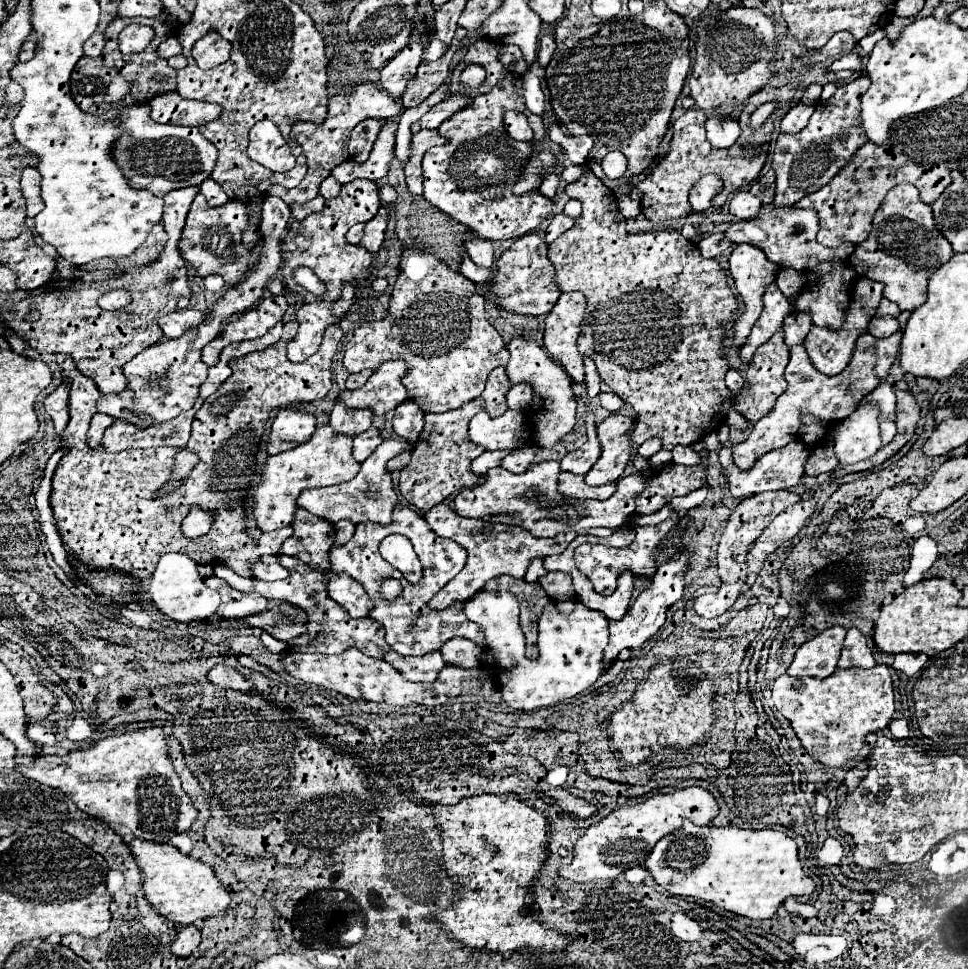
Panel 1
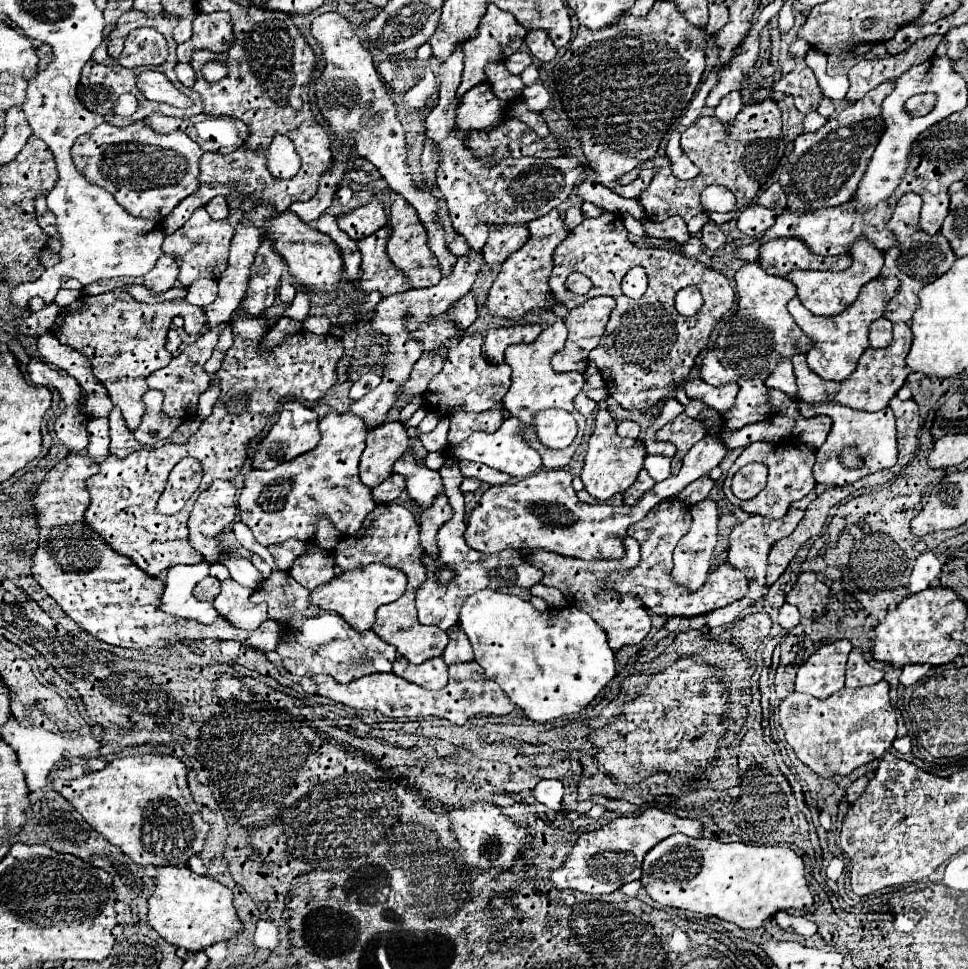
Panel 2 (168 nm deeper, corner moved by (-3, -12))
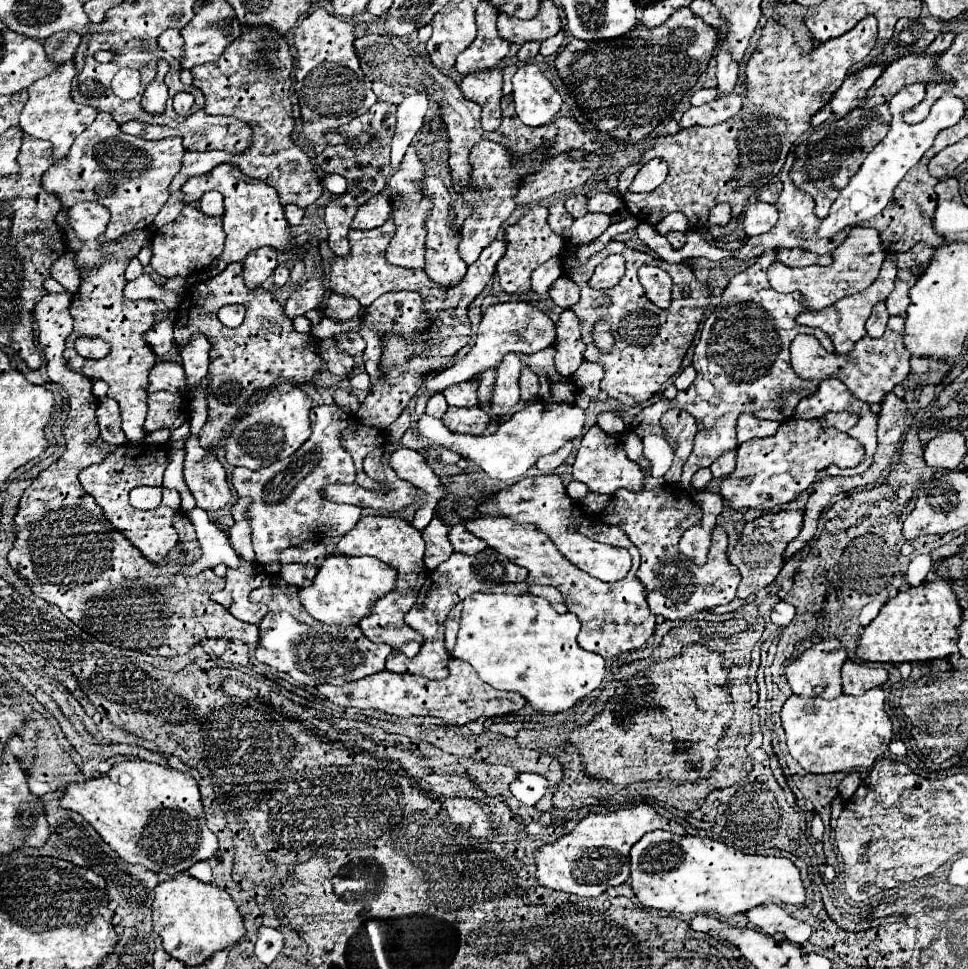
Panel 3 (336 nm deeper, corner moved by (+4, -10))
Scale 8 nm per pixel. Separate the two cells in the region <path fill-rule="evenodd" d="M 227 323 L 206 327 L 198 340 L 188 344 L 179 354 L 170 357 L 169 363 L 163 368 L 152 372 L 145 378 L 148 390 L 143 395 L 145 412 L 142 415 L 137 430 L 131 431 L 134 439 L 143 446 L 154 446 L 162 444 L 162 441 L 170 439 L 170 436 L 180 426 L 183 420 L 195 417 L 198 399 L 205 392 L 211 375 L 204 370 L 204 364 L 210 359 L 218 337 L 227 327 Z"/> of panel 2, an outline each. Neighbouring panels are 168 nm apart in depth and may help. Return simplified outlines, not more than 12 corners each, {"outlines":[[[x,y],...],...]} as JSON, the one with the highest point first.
{"outlines":[[[227,323],[206,327],[166,366],[145,378],[162,410],[195,417],[212,377],[204,364]],[[148,389],[134,439],[162,444],[182,424],[162,410],[164,395]]]}

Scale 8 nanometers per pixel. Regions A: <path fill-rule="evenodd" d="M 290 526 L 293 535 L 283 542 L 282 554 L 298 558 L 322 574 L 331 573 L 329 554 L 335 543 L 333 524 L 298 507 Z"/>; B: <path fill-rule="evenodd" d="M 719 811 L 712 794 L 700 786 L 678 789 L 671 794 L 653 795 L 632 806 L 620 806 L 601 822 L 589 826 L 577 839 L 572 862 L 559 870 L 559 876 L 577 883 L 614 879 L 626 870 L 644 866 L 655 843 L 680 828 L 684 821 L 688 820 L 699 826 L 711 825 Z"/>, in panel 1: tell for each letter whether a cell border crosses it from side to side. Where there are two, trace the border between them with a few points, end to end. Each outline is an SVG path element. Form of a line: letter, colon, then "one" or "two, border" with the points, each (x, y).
A: one
B: one

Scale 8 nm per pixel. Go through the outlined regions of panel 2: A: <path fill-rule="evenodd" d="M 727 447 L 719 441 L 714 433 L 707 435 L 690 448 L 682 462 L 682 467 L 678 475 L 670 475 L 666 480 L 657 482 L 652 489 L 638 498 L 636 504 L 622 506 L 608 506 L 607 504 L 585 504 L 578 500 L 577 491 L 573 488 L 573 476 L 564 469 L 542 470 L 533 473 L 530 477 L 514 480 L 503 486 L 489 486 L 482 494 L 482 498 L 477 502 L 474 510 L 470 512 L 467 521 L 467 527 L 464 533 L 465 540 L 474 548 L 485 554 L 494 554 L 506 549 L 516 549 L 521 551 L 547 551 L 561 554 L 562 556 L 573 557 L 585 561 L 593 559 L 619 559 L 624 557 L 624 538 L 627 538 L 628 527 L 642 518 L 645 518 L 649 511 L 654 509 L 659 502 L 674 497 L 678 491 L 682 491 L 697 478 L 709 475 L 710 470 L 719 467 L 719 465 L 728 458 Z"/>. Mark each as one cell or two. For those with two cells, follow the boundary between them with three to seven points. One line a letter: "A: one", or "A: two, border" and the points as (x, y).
A: one

